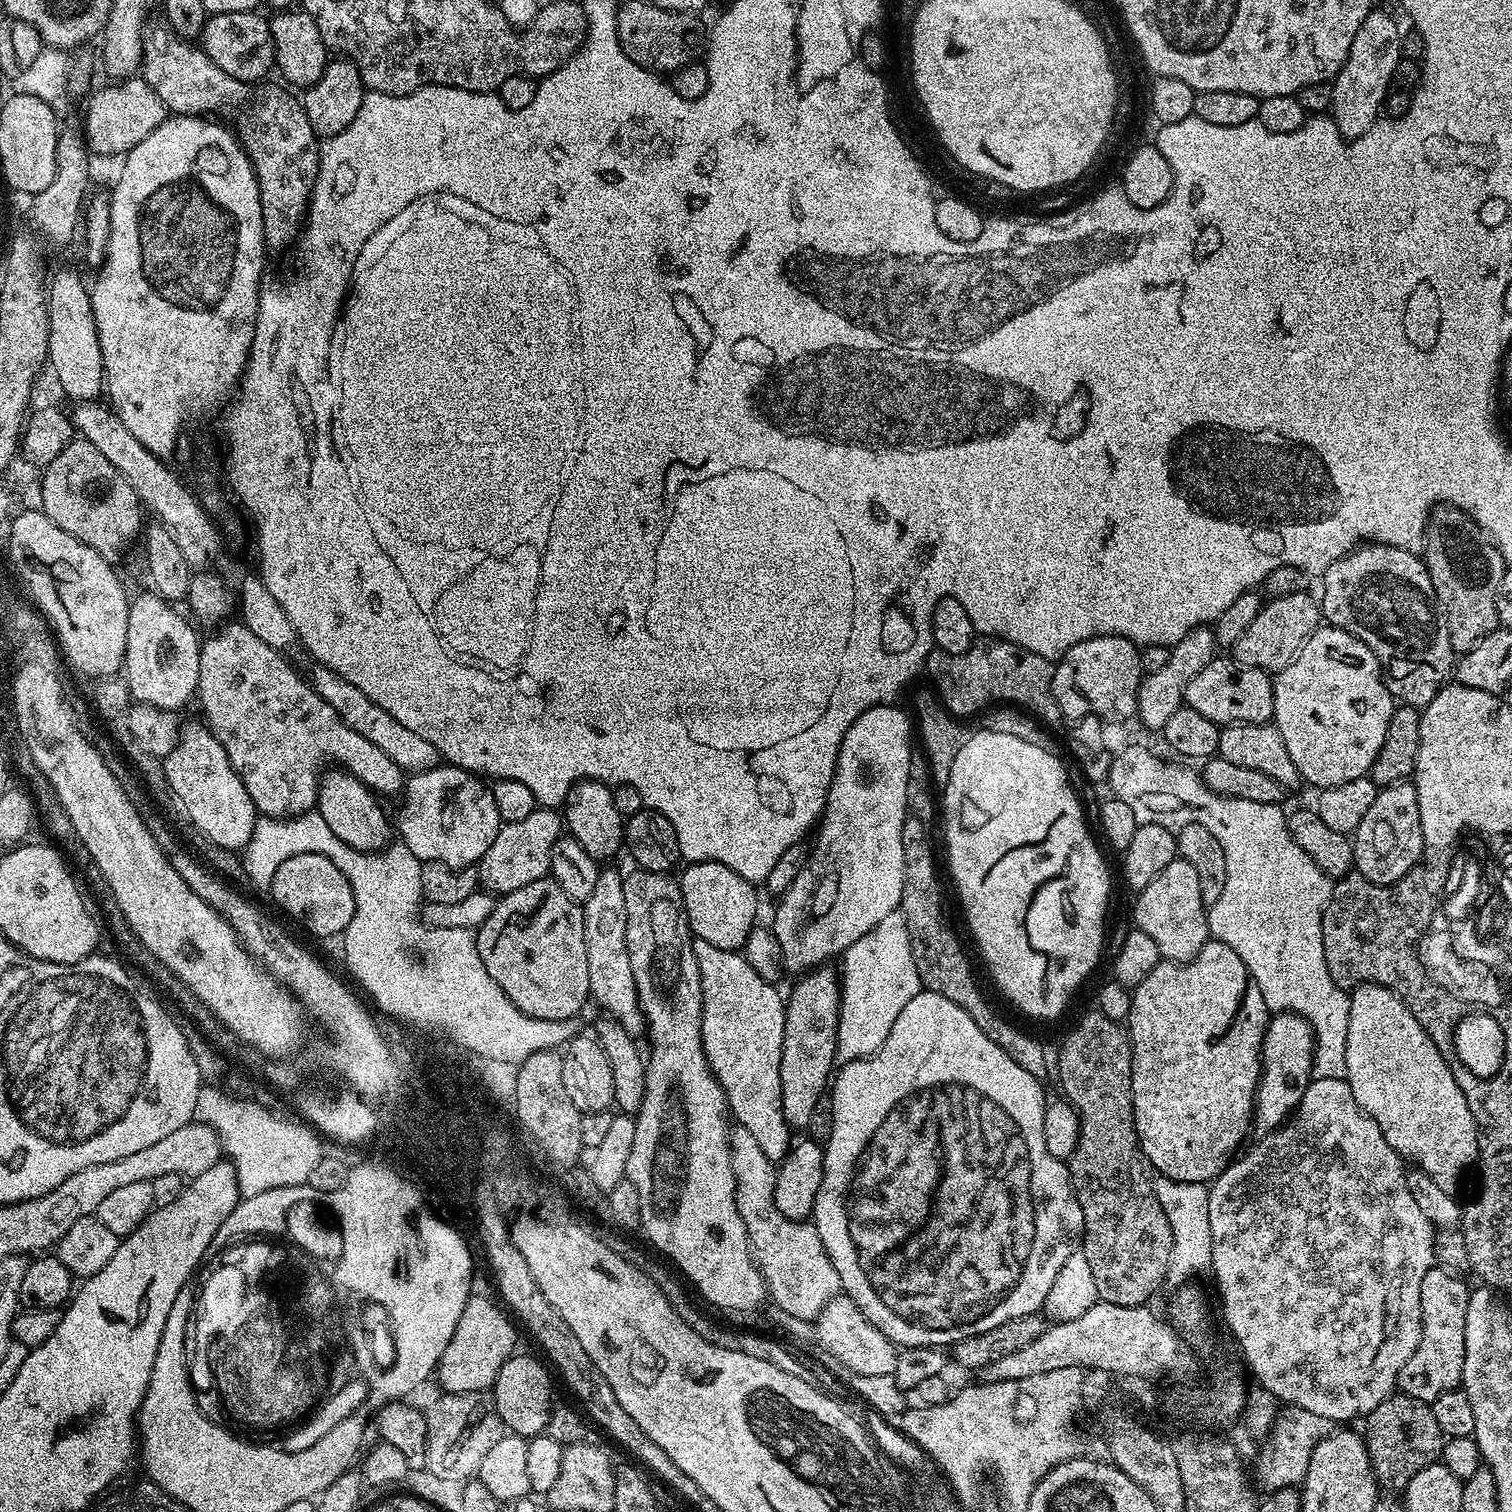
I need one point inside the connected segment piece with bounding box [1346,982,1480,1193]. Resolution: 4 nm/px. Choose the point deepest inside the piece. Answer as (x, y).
(1397, 1074)

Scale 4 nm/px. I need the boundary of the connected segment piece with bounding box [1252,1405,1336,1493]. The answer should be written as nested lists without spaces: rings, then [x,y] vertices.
[[[1287,1405],[1284,1407],[1281,1407],[1279,1409],[1279,1412],[1277,1413],[1277,1418],[1275,1423],[1273,1424],[1273,1428],[1268,1434],[1267,1438],[1263,1441],[1264,1446],[1261,1448],[1257,1458],[1256,1458],[1256,1464],[1254,1466],[1254,1470],[1252,1469],[1252,1474],[1255,1480],[1255,1483],[1257,1484],[1257,1487],[1264,1491],[1265,1493],[1270,1492],[1276,1492],[1278,1489],[1282,1488],[1288,1488],[1288,1487],[1295,1487],[1298,1485],[1301,1485],[1304,1481],[1304,1478],[1306,1476],[1306,1470],[1309,1469],[1310,1464],[1310,1454],[1314,1452],[1314,1447],[1322,1440],[1322,1438],[1328,1437],[1332,1432],[1336,1430],[1336,1422],[1332,1419],[1328,1419],[1323,1417],[1320,1414],[1311,1413],[1310,1410],[1304,1410],[1302,1407],[1294,1407],[1292,1405]]]

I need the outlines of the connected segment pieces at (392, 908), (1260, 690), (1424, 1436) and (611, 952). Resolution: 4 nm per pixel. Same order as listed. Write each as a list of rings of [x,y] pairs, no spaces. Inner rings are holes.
[[[316,810],[284,821],[261,817],[256,821],[250,842],[242,849],[251,887],[271,889],[278,866],[294,854],[306,853],[322,854],[334,862],[334,866],[346,874],[346,882],[350,882],[354,890],[354,918],[350,918],[342,933],[344,964],[349,973],[370,971],[370,942],[406,942],[417,940],[421,935],[418,913],[424,900],[422,861],[405,844],[392,842],[379,852],[359,852],[334,835]]]
[[[1213,658],[1206,670],[1198,670],[1198,674],[1190,678],[1184,691],[1184,704],[1221,726],[1269,723],[1274,710],[1273,677],[1257,668],[1242,666],[1237,660],[1220,659]]]
[[[1403,1394],[1387,1396],[1363,1421],[1362,1435],[1376,1475],[1377,1485],[1384,1490],[1402,1490],[1426,1466],[1437,1463],[1444,1454],[1445,1436],[1438,1430],[1429,1401],[1410,1398]]]
[[[604,866],[600,868],[600,877],[598,878],[598,883],[594,886],[594,891],[591,892],[590,898],[586,898],[582,902],[582,907],[584,910],[584,933],[586,934],[586,966],[590,966],[590,996],[593,1001],[597,1000],[603,1010],[609,1017],[615,1019],[621,1024],[633,1037],[639,1037],[645,1031],[646,1025],[644,1022],[644,1015],[640,1009],[640,1002],[638,1000],[638,990],[634,986],[634,970],[630,970],[630,954],[626,950],[626,890],[624,889],[624,876],[622,872],[619,872],[616,868],[608,868],[612,866]]]

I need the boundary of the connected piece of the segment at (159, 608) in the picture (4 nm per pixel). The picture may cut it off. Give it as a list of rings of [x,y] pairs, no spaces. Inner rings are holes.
[[[146,590],[128,606],[126,654],[122,678],[128,683],[128,695],[137,704],[176,712],[196,696],[201,637],[188,625],[189,617],[175,612],[169,601],[153,590]]]

